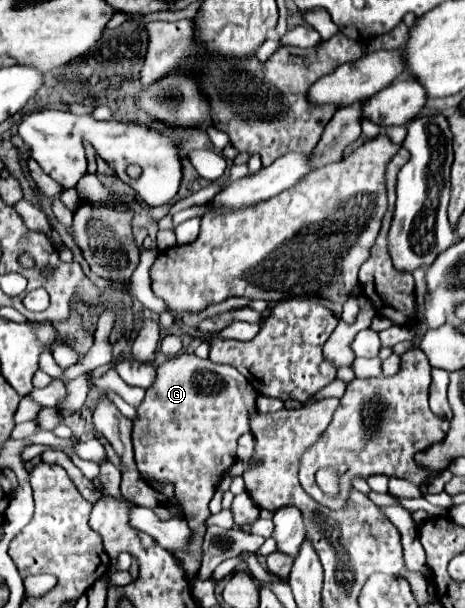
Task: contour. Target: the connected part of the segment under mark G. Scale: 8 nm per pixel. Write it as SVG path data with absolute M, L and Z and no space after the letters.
M182 352L160 364L156 384L146 390L146 398L138 408L138 420L134 420L132 428L136 466L144 476L160 484L174 484L174 496L182 504L184 518L194 532L188 554L174 552L174 558L188 576L192 576L202 562L204 520L210 516L208 502L216 492L220 474L236 460L238 438L250 432L248 414L254 408L256 392L246 376L234 366L202 360L194 352Z

